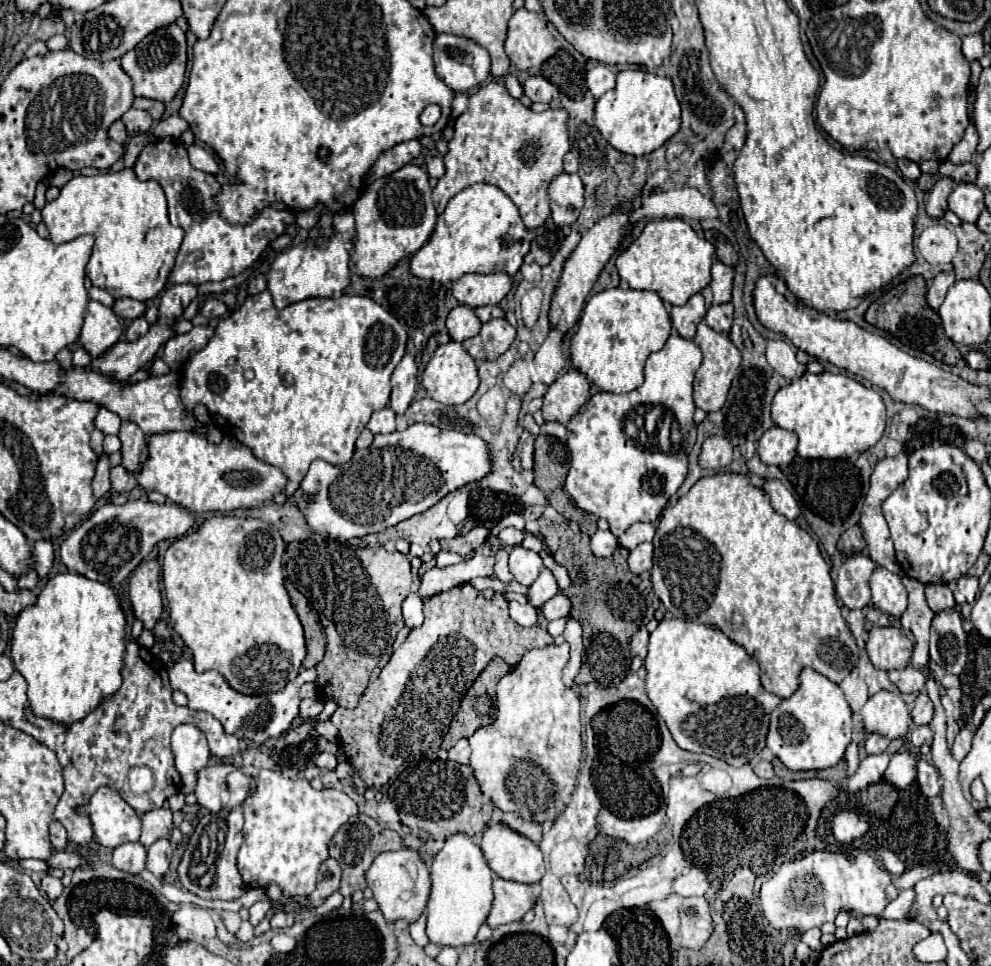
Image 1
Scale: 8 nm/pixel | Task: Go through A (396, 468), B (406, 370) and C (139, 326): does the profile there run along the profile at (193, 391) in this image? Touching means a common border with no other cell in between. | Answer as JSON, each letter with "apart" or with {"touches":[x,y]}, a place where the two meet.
{"A":{"touches":[327,462]},"B":{"touches":[390,378]},"C":"apart"}

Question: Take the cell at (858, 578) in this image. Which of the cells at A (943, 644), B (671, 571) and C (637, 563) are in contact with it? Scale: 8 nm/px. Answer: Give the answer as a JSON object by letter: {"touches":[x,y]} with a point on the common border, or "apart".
{"A":"apart","B":{"touches":[835,591]},"C":"apart"}

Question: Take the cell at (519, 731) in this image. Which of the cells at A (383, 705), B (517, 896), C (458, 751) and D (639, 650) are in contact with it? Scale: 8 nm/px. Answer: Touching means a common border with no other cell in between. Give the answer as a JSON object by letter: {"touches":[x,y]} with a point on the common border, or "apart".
{"A":{"touches":[533,649]},"B":"apart","C":{"touches":[470,751]},"D":"apart"}

